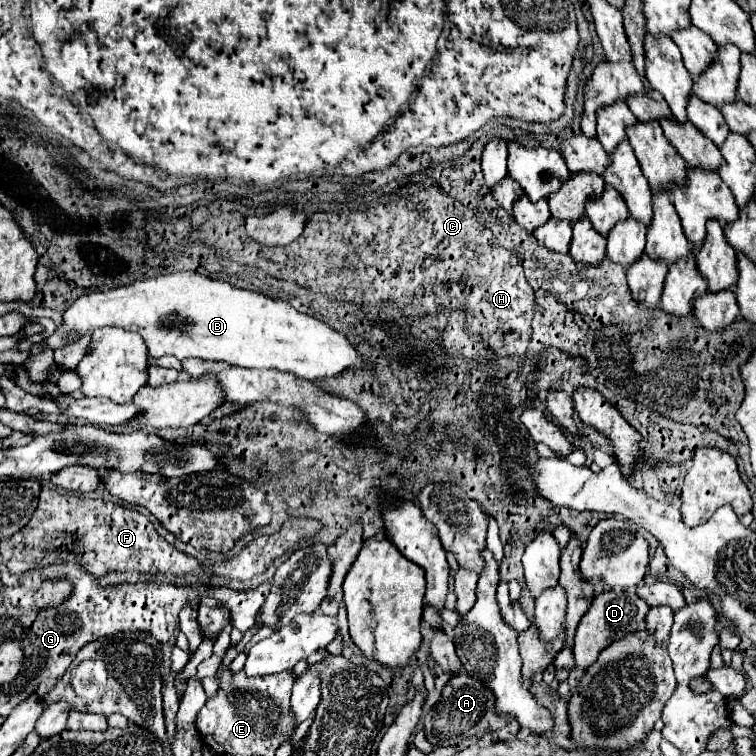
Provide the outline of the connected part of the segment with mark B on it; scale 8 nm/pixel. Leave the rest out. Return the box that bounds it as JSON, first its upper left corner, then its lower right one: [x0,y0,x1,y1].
[31,271,369,379]

